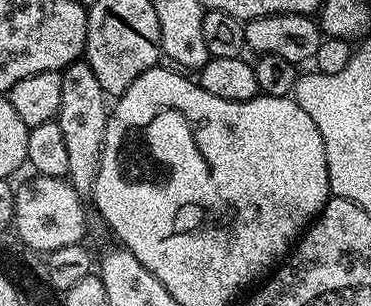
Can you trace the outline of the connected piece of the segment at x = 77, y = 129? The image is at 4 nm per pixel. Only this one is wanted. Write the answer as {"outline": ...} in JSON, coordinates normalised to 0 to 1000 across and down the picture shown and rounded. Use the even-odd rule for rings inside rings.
{"outline":[[[213,193],[164,229],[164,245],[162,363],[151,392],[170,438],[173,480],[181,484],[178,578],[216,637],[232,637],[251,621],[264,569],[278,448],[286,438],[286,392],[294,382],[291,330],[270,271],[259,261],[259,245],[226,193]]]}

